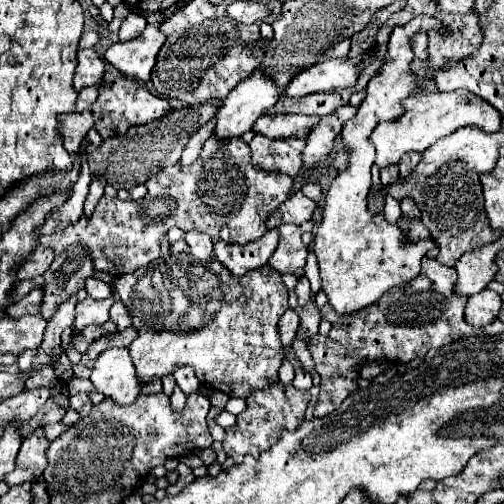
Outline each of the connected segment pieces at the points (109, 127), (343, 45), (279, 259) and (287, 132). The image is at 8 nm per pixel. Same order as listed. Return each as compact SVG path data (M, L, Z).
M117 78L109 86L101 86L99 100L91 105L94 127L101 135L102 140L123 135L131 126L141 126L141 124L159 120L159 118L167 116L171 110L173 110L173 106L167 100L151 94L143 84L130 78Z
M347 38L341 40L341 42L335 44L333 48L329 48L325 54L327 54L329 58L345 58L345 56L349 54L349 40L347 40Z
M285 224L285 236L279 238L279 246L271 256L271 268L279 270L281 274L297 274L303 276L307 258L307 248L301 242L301 228L293 224Z
M277 114L277 116L261 116L251 128L255 134L263 134L267 138L305 138L309 130L319 122L319 116L303 116L303 114Z

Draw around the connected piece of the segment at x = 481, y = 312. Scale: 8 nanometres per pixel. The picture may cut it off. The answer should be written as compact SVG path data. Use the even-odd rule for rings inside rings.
M485 288L483 292L469 296L467 306L465 306L465 320L471 326L481 328L481 326L491 324L497 318L499 310L501 310L501 298L499 298L499 294Z

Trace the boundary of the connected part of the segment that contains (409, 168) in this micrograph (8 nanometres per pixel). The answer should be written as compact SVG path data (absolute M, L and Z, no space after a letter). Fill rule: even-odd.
M405 154L405 156L401 158L401 162L399 162L399 172L401 172L401 176L407 178L407 176L415 170L415 166L417 166L419 160L421 160L421 154Z

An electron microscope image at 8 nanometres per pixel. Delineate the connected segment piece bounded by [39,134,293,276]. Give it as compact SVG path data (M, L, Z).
M211 134L191 166L175 164L151 176L145 182L149 190L143 200L121 202L119 198L103 196L89 218L81 214L75 224L41 236L39 242L43 244L45 238L45 246L61 254L81 240L95 256L97 270L117 276L123 270L133 272L159 258L159 238L173 226L185 232L199 230L229 244L247 244L261 238L267 232L267 216L287 200L291 182L287 174L263 174L263 170L255 170L255 166L251 166L249 144L241 138L219 142L219 138Z

